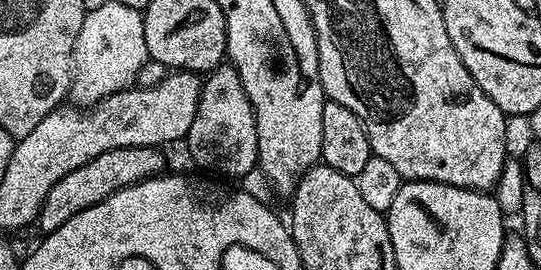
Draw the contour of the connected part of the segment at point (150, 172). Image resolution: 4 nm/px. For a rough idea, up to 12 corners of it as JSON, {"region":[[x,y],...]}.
{"region":[[156,145],[119,147],[63,175],[35,222],[55,231],[166,172]]}

